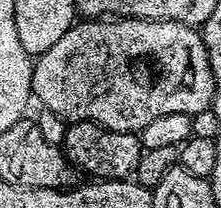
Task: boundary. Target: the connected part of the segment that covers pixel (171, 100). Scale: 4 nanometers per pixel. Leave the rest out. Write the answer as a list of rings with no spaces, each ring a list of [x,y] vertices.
[[[75,25],[48,49],[46,55],[34,59],[30,90],[35,100],[46,106],[49,114],[70,123],[96,123],[107,131],[140,133],[156,117],[168,113],[193,116],[194,47],[182,35],[162,35],[158,25],[126,25],[130,27],[81,27]]]

